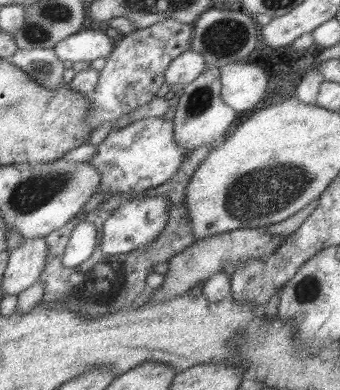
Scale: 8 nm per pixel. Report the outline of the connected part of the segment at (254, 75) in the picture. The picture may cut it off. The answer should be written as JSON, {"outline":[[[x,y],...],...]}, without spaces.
{"outline":[[[231,62],[219,68],[222,102],[237,114],[255,110],[264,100],[268,77],[261,67]]]}

